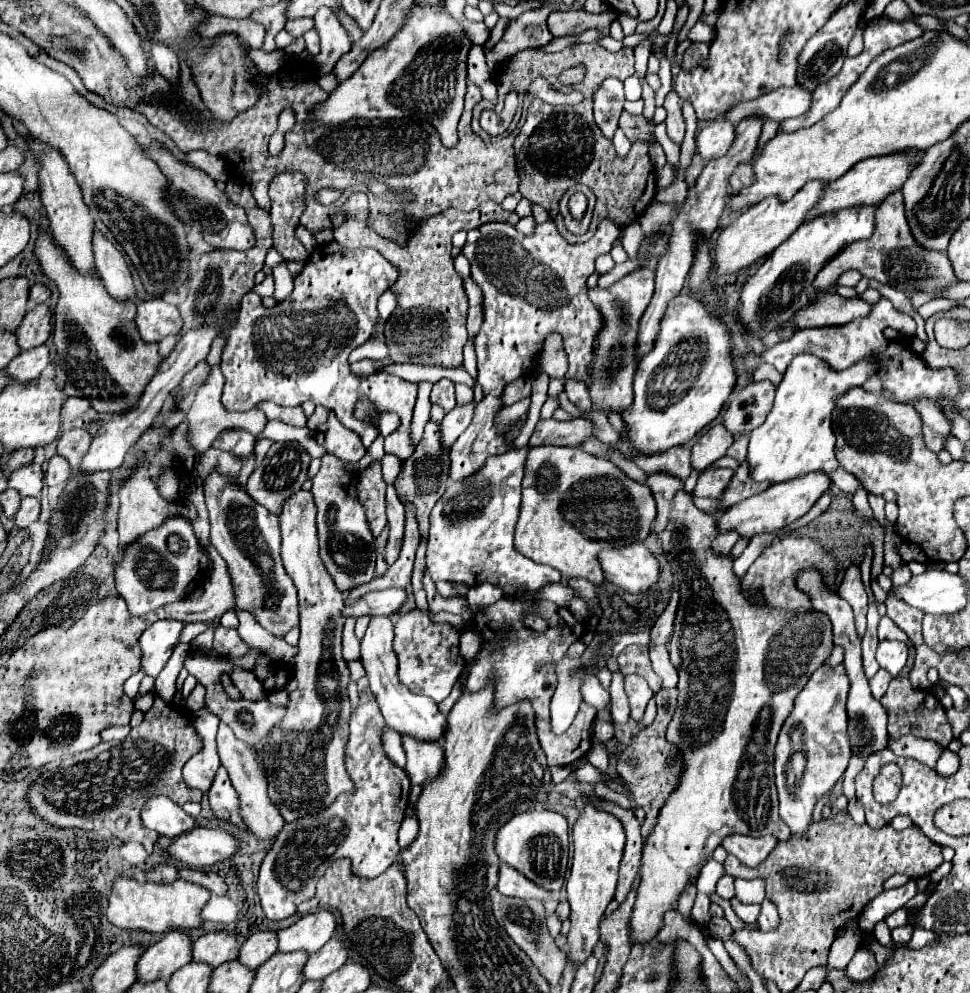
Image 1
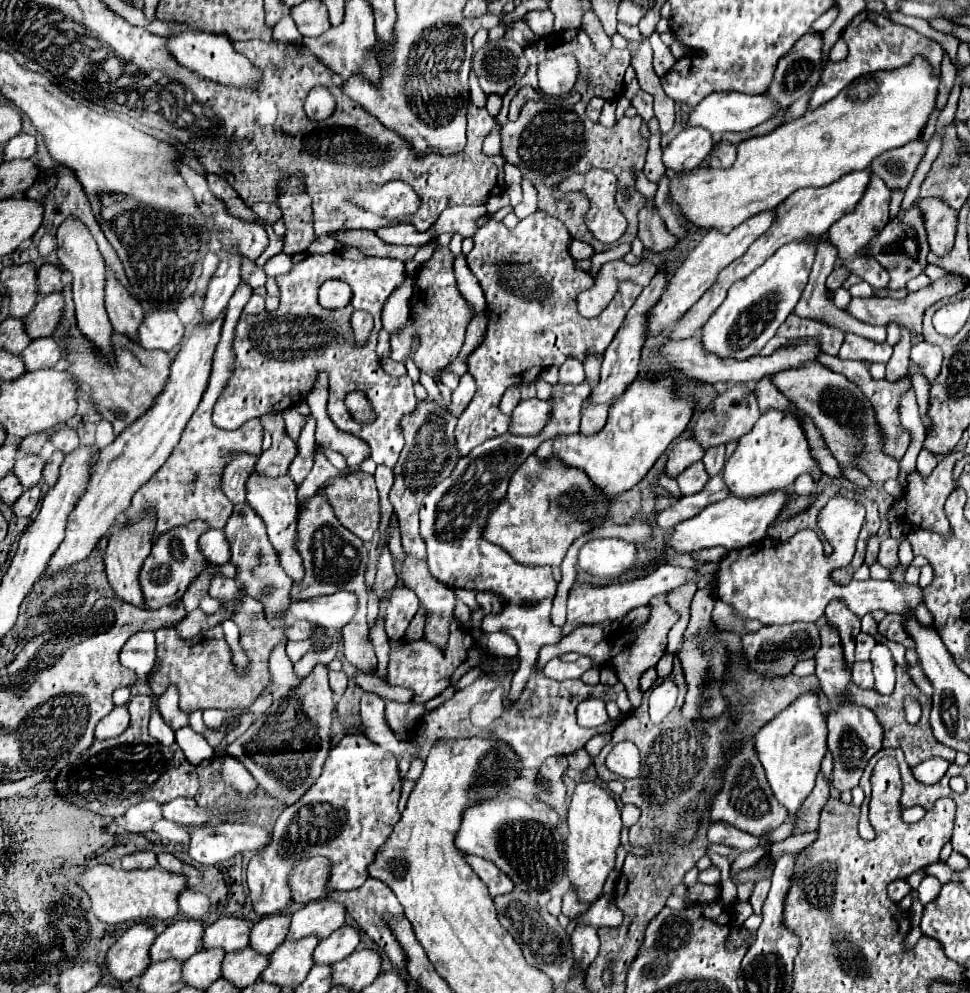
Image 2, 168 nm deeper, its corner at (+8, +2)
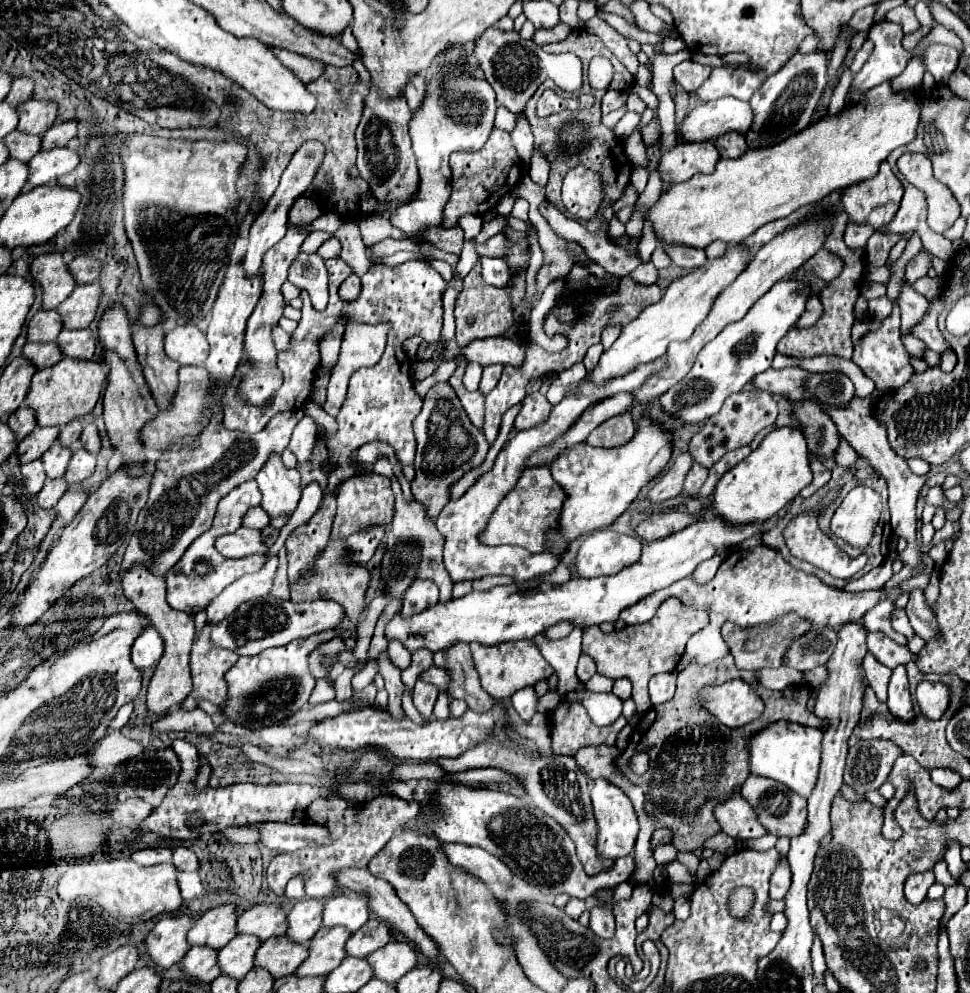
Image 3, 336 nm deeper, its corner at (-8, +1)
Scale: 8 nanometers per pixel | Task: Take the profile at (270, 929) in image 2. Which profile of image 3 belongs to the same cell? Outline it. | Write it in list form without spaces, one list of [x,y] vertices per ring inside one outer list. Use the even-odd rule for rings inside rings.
[[[300,900],[288,914],[288,936],[300,944],[310,942],[322,926],[322,912],[322,900]]]

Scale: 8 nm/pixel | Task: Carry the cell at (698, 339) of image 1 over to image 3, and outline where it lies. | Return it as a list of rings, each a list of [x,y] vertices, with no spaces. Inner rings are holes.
[[[640,418],[636,436],[620,448],[592,448],[582,442],[580,446],[572,446],[572,450],[564,450],[564,454],[550,464],[554,480],[566,490],[566,502],[560,512],[558,528],[548,534],[548,552],[560,558],[576,538],[610,526],[626,512],[640,488],[658,476],[658,472],[668,464],[670,454],[670,434],[650,418]]]

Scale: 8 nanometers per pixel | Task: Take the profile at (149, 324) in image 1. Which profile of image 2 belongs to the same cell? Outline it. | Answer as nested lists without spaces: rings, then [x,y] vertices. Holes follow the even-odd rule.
[[[152,309],[144,315],[138,329],[138,343],[144,349],[170,351],[184,335],[184,325],[180,323],[174,309]]]

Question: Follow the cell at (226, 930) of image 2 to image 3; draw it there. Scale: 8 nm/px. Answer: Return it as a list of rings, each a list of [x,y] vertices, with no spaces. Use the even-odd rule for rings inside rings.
[[[256,904],[238,918],[238,934],[256,934],[260,940],[284,936],[288,930],[286,912],[276,904]]]

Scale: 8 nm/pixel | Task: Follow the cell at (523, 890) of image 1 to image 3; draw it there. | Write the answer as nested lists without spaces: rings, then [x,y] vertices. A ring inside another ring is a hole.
[[[442,842],[440,848],[444,850],[450,864],[462,868],[464,872],[484,880],[486,884],[500,882],[510,886],[512,872],[490,852],[478,848],[478,846],[466,846],[466,844],[448,844]]]

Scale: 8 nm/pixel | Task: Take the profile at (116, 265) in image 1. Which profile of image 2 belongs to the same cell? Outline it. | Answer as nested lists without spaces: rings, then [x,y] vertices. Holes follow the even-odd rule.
[[[106,269],[106,311],[114,331],[120,331],[136,339],[136,329],[144,317],[140,303],[126,291],[126,287],[116,279],[112,269]]]

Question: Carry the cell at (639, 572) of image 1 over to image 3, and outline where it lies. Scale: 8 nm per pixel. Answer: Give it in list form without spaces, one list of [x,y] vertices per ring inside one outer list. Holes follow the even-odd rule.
[[[598,530],[586,536],[578,554],[576,554],[576,572],[580,578],[598,578],[598,576],[612,576],[622,568],[634,564],[640,558],[640,540],[628,534],[618,534],[616,530]]]

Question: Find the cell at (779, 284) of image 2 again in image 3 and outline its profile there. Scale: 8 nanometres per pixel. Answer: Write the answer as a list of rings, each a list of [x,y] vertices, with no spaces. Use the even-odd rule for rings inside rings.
[[[792,278],[776,282],[748,310],[748,314],[742,320],[728,324],[714,340],[710,340],[700,350],[696,364],[692,366],[692,370],[686,374],[684,380],[676,382],[668,392],[664,392],[658,398],[664,412],[680,418],[686,424],[698,424],[714,416],[730,394],[740,392],[752,380],[752,376],[770,368],[772,358],[776,354],[776,344],[796,324],[796,320],[804,312],[808,298],[810,298],[810,286],[806,282]]]

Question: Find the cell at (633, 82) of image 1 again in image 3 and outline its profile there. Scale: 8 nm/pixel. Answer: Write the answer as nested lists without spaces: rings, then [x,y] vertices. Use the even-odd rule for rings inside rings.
[[[626,112],[626,114],[620,118],[620,122],[614,126],[614,134],[616,134],[618,138],[624,138],[624,136],[628,136],[628,134],[632,134],[632,132],[636,130],[638,122],[640,122],[640,114],[636,114],[636,112]]]

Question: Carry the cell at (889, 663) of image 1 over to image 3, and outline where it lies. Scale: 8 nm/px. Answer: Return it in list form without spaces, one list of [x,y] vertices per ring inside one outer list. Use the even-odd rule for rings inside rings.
[[[898,666],[896,670],[892,670],[886,704],[888,704],[888,710],[894,718],[900,718],[902,722],[912,722],[914,706],[912,706],[912,700],[910,700],[908,678],[906,678],[904,666]]]

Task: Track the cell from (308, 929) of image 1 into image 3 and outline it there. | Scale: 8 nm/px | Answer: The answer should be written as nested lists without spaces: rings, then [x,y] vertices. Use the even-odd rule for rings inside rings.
[[[346,890],[326,902],[322,926],[346,926],[356,932],[370,918],[368,896],[356,890]]]

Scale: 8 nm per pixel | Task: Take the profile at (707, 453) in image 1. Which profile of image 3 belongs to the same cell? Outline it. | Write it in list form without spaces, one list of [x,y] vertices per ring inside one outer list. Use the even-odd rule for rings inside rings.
[[[688,452],[680,454],[674,464],[670,466],[670,470],[652,486],[652,490],[648,492],[646,500],[650,502],[664,502],[670,500],[674,496],[678,496],[682,492],[682,484],[684,484],[684,476],[688,474],[690,466],[692,466],[692,456]]]

